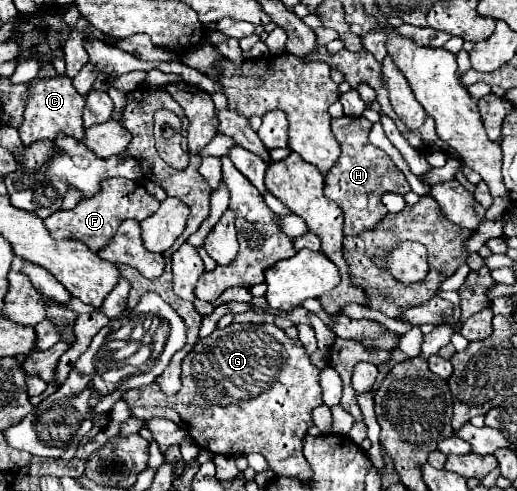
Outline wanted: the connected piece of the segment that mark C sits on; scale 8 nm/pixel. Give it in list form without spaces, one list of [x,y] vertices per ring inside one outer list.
[[[57,75],[55,79],[35,77],[33,81],[29,81],[29,103],[25,105],[23,123],[19,127],[23,145],[31,145],[37,139],[55,139],[59,131],[73,135],[75,139],[83,139],[85,135],[83,119],[81,119],[83,107],[85,107],[85,97],[75,91],[69,77],[61,77],[61,75]]]

